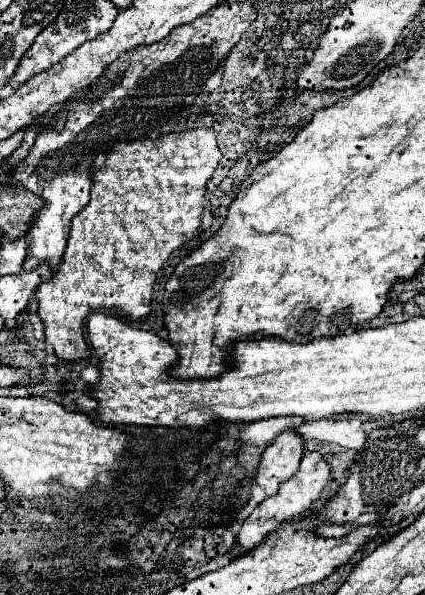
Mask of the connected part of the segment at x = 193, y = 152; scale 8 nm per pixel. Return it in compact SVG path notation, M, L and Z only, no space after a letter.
M185 129L179 133L165 133L157 139L135 139L117 143L111 151L99 153L91 163L91 201L73 217L71 235L63 261L55 277L41 283L35 291L39 301L37 315L45 325L45 341L55 349L57 357L73 361L91 355L85 335L83 319L95 309L111 309L127 313L133 321L143 319L152 310L152 293L157 271L163 261L193 237L201 227L201 215L212 215L205 199L207 179L217 169L221 151L211 129Z

